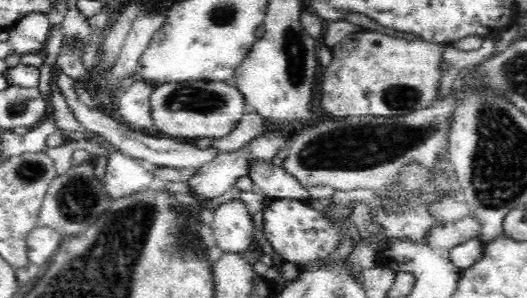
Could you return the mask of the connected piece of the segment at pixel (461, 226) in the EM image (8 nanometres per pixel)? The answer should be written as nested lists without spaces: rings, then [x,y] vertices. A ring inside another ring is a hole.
[[[469,215],[454,222],[436,222],[433,229],[429,229],[425,237],[427,245],[433,250],[451,250],[452,247],[465,244],[481,233],[481,222]]]

